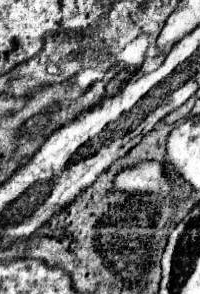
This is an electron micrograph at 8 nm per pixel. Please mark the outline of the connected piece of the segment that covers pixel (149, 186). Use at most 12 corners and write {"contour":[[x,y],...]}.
{"contour":[[156,162],[136,164],[116,176],[116,188],[168,190],[168,176]]}

